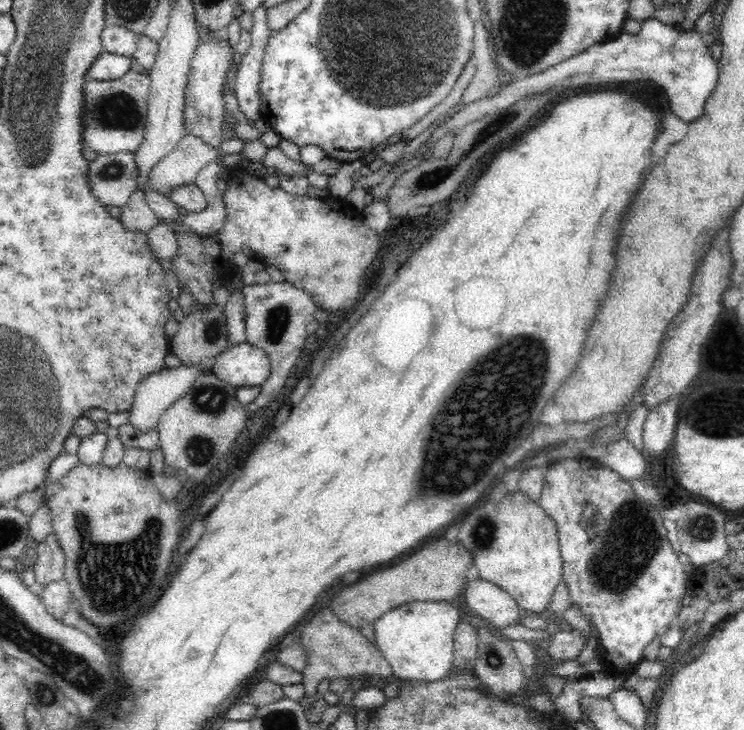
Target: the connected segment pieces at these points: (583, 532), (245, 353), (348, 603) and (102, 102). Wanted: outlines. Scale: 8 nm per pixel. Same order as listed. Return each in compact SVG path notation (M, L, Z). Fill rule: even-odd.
M585 458L578 459L563 459L554 462L554 464L545 467L545 481L543 491L539 500L539 505L544 509L544 513L556 523L559 550L562 559L561 580L564 582L570 595L572 607L576 607L584 619L589 622L591 632L595 631L597 638L597 654L602 659L602 669L612 672L632 674L637 664L644 660L644 649L656 637L662 638L664 633L672 628L676 623L676 618L679 612L684 608L682 601L686 594L687 582L691 572L686 570L683 559L674 550L668 537L666 537L666 528L662 523L663 517L660 510L656 510L654 506L648 504L648 500L639 498L631 485L631 481L624 480L617 472L614 472L610 467L604 467L598 464L596 460Z
M248 342L230 346L212 364L213 374L235 387L261 386L271 371L268 353Z
M442 536L440 540L428 544L426 548L422 548L408 560L400 562L398 566L372 574L356 582L354 586L340 590L332 598L332 610L346 627L352 627L356 631L362 628L373 628L375 620L406 603L449 602L460 596L460 592L468 581L466 571L472 565L472 556L459 543L451 546Z
M131 70L122 78L108 82L86 78L80 88L82 148L96 152L96 156L134 153L144 134L150 86L149 74Z

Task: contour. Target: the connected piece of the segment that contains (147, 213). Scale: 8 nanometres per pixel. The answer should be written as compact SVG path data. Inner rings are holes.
M134 191L128 202L121 208L119 221L124 225L124 229L147 233L158 224L159 218L152 212L144 196L142 191Z

